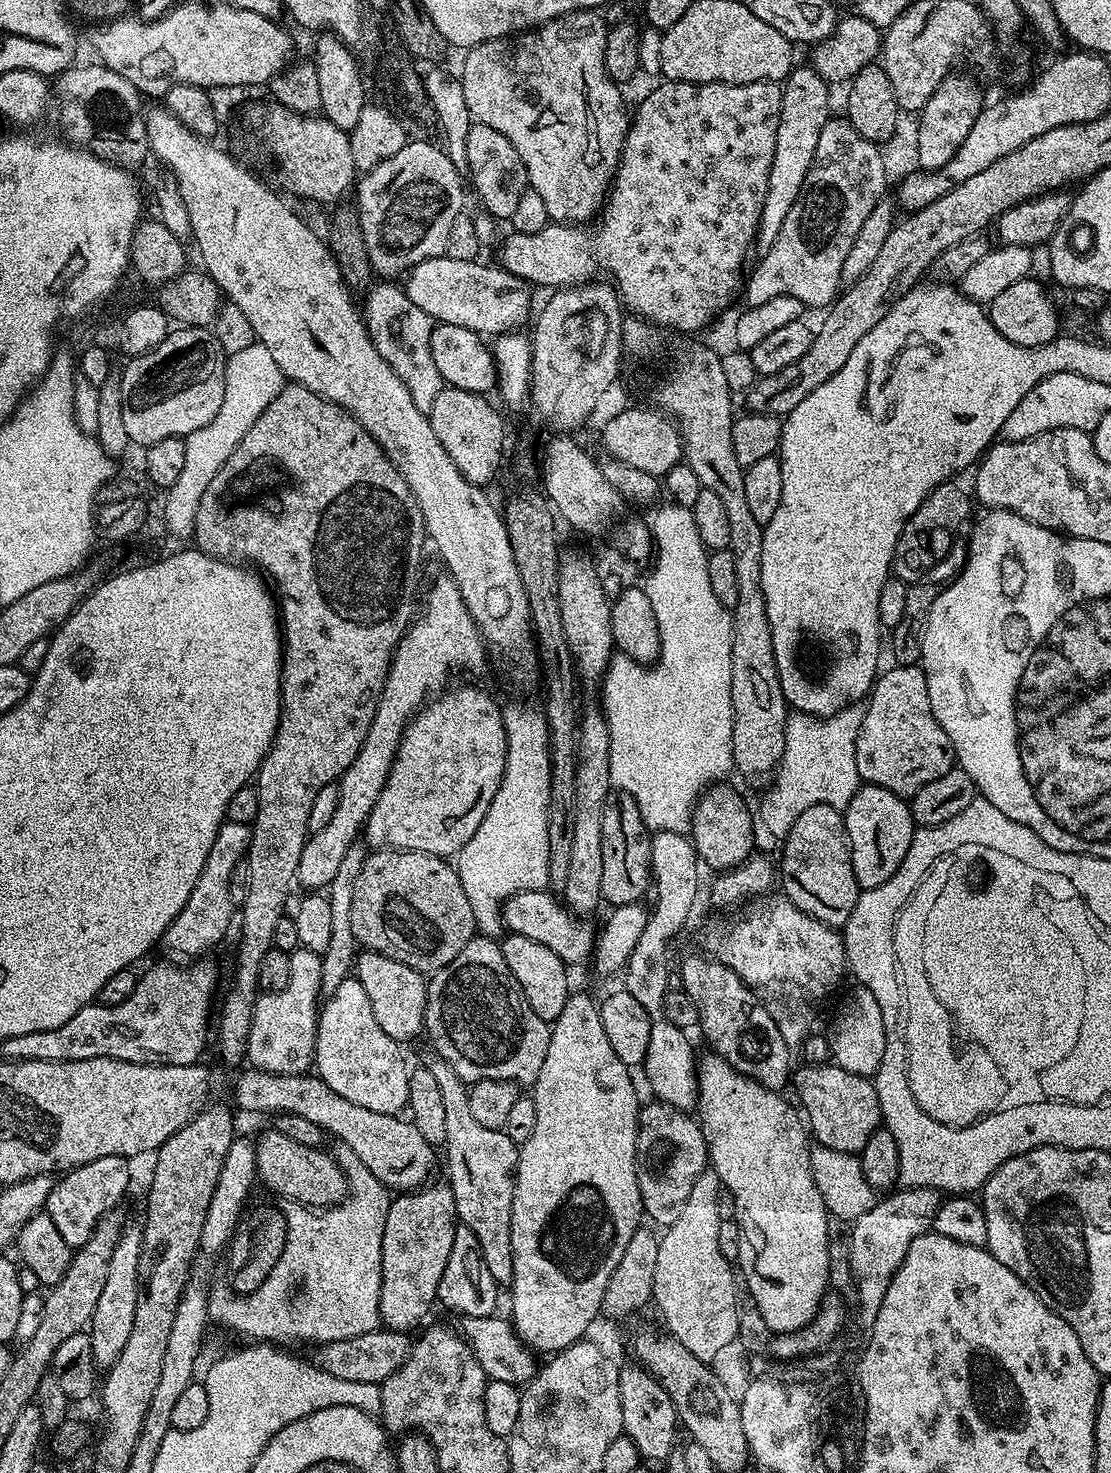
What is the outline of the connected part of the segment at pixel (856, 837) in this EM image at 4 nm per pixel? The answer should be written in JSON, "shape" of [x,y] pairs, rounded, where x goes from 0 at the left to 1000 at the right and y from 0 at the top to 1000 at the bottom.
{"shape":[[[775,532],[773,536],[759,549],[760,560],[763,567],[763,576],[767,578],[769,596],[775,604],[794,601],[805,591],[808,591],[815,577],[819,577],[819,569],[825,559],[821,557],[818,544],[789,532]]]}

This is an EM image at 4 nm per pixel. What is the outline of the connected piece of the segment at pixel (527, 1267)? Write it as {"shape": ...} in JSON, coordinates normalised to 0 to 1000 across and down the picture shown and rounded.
{"shape":[[[516,673],[512,675],[509,683],[506,683],[506,688],[496,696],[495,710],[491,716],[491,721],[488,721],[488,726],[484,729],[481,737],[481,746],[484,751],[484,762],[481,770],[473,777],[467,777],[468,788],[464,792],[464,804],[463,805],[463,819],[461,819],[461,891],[459,895],[464,906],[483,919],[493,918],[500,919],[519,912],[522,907],[533,898],[536,893],[541,893],[540,885],[542,878],[545,878],[545,872],[549,871],[549,865],[556,860],[567,840],[571,840],[573,834],[578,831],[578,818],[576,809],[572,802],[572,773],[576,766],[576,753],[578,747],[572,745],[572,739],[569,737],[569,730],[566,723],[560,722],[556,716],[549,711],[545,705],[545,699],[542,699],[542,688],[540,682],[532,679],[526,673]]]}

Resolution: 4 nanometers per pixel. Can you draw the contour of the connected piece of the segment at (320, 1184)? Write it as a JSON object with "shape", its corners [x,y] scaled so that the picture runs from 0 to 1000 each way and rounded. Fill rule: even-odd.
{"shape":[[[241,767],[230,775],[230,798],[245,809],[257,812],[257,815],[287,821],[300,820],[313,813],[313,800],[302,784],[292,783],[291,779],[280,779],[248,767]]]}

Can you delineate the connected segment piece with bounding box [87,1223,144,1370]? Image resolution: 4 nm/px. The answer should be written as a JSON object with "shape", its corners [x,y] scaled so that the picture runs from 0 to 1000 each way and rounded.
{"shape":[[[116,830],[99,851],[99,863],[95,865],[95,871],[88,881],[88,887],[85,887],[83,898],[78,902],[81,908],[81,916],[87,929],[96,930],[106,925],[106,919],[113,914],[117,903],[121,901],[121,887],[124,884],[124,854],[128,851],[129,833],[125,830]]]}

